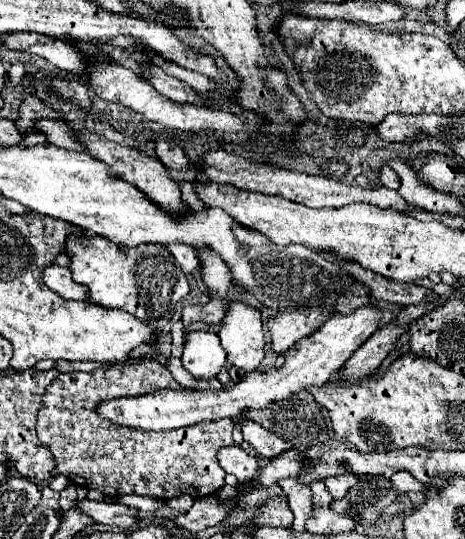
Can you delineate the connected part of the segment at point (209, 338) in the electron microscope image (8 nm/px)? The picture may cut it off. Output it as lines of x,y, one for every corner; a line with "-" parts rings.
190,331
186,335
182,365
194,379
198,381
216,379
224,361
226,361
226,353
220,347
220,339
216,333

